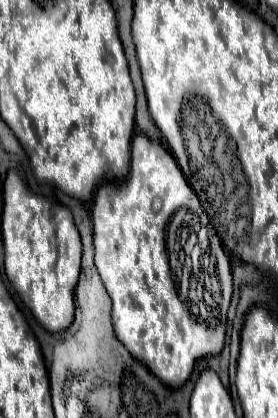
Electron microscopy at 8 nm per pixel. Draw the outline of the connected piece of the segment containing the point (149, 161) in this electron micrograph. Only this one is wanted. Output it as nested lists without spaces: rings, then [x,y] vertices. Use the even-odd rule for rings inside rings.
[[[136,135],[132,139],[132,167],[124,183],[98,187],[92,207],[94,261],[100,279],[112,299],[112,325],[118,341],[130,355],[142,361],[168,387],[182,387],[194,363],[206,355],[218,355],[226,337],[226,313],[232,297],[230,261],[216,231],[210,227],[196,193],[188,185],[176,159],[156,141]],[[202,229],[208,245],[204,247]]]

